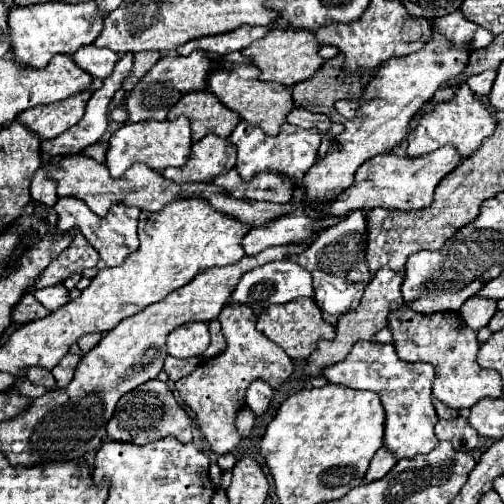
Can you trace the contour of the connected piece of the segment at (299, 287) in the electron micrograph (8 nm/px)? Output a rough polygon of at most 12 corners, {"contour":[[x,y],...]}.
{"contour":[[291,260],[241,276],[229,306],[259,314],[313,296],[311,274]]}

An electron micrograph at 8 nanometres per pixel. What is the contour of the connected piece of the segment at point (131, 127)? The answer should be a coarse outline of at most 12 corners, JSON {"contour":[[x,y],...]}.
{"contour":[[187,118],[125,124],[109,138],[113,178],[161,172],[191,152]]}

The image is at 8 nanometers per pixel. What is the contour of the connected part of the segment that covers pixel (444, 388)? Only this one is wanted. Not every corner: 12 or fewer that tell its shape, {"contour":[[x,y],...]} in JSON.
{"contour":[[457,312],[389,318],[405,362],[435,368],[449,408],[501,398],[499,372],[477,364],[479,342]]}

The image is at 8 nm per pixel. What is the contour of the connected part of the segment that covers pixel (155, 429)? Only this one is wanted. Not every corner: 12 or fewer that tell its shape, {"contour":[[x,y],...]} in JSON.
{"contour":[[149,380],[117,402],[109,440],[193,440],[169,386]]}

